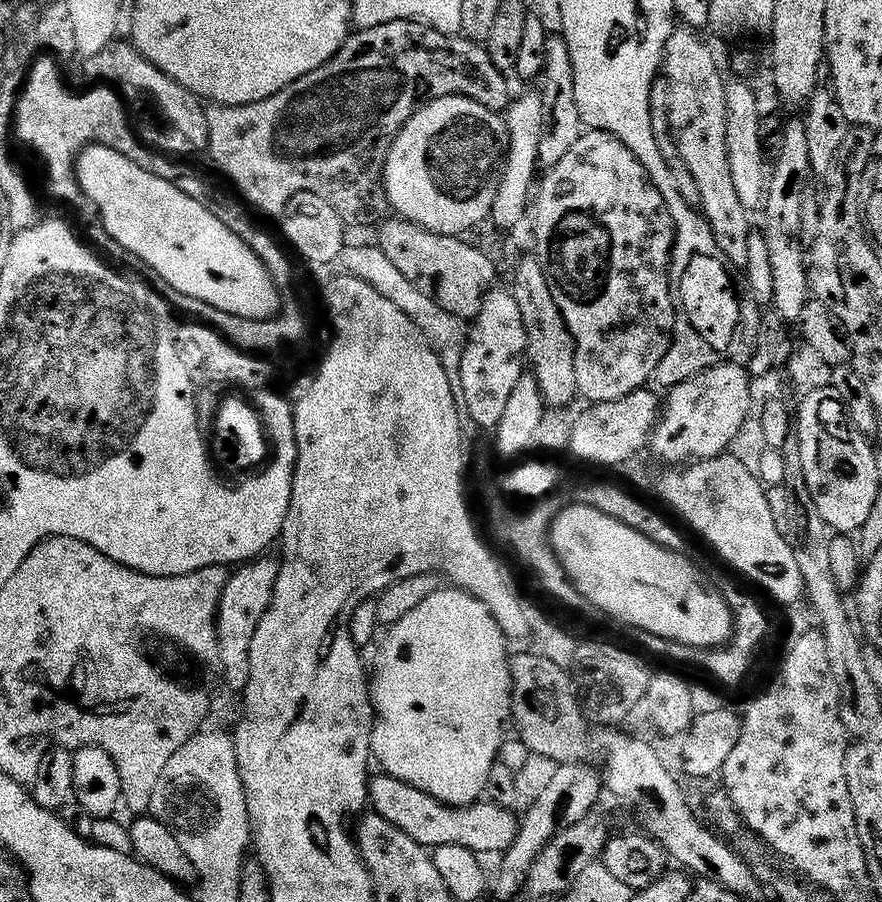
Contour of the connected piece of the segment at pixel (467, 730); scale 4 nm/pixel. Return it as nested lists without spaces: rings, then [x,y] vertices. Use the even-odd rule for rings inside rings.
[[[444,586],[441,587],[439,592],[431,594],[420,606],[411,610],[410,614],[398,621],[397,624],[389,627],[386,634],[388,637],[384,640],[384,645],[380,648],[380,653],[376,656],[376,669],[371,669],[370,672],[370,695],[372,698],[372,711],[374,713],[374,723],[372,726],[372,750],[371,755],[389,772],[391,779],[393,781],[399,782],[401,784],[408,784],[412,788],[418,789],[420,792],[426,793],[428,796],[432,796],[437,802],[450,807],[450,808],[467,808],[479,801],[484,795],[484,788],[487,786],[488,776],[491,774],[493,768],[498,764],[498,758],[496,755],[500,752],[500,743],[504,740],[504,716],[506,720],[506,701],[509,699],[510,692],[509,688],[512,683],[512,673],[510,671],[510,652],[504,649],[504,644],[506,645],[506,637],[500,628],[496,625],[496,620],[493,619],[492,615],[488,613],[486,608],[479,605],[478,601],[473,599],[472,596],[465,592],[461,592],[459,588],[455,586]]]

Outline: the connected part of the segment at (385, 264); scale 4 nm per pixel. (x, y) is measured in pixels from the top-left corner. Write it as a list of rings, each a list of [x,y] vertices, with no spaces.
[[[367,246],[362,249],[345,248],[338,259],[339,266],[349,276],[358,278],[362,282],[369,284],[382,298],[390,298],[402,314],[406,314],[418,325],[424,337],[429,340],[432,347],[440,353],[440,361],[446,370],[446,378],[454,386],[460,382],[460,363],[464,353],[464,344],[460,340],[461,325],[453,318],[449,312],[443,312],[433,300],[426,294],[419,292],[413,285],[395,268],[394,262],[386,258],[386,254],[378,246]]]

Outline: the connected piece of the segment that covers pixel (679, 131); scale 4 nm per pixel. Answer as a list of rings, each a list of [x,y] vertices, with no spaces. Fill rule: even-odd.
[[[692,30],[673,32],[664,47],[663,79],[668,82],[668,112],[671,138],[678,146],[686,171],[693,176],[700,195],[699,211],[708,221],[727,263],[733,269],[747,269],[750,258],[750,238],[754,228],[748,221],[750,212],[742,206],[727,160],[726,80],[720,77],[720,68],[712,52]]]

